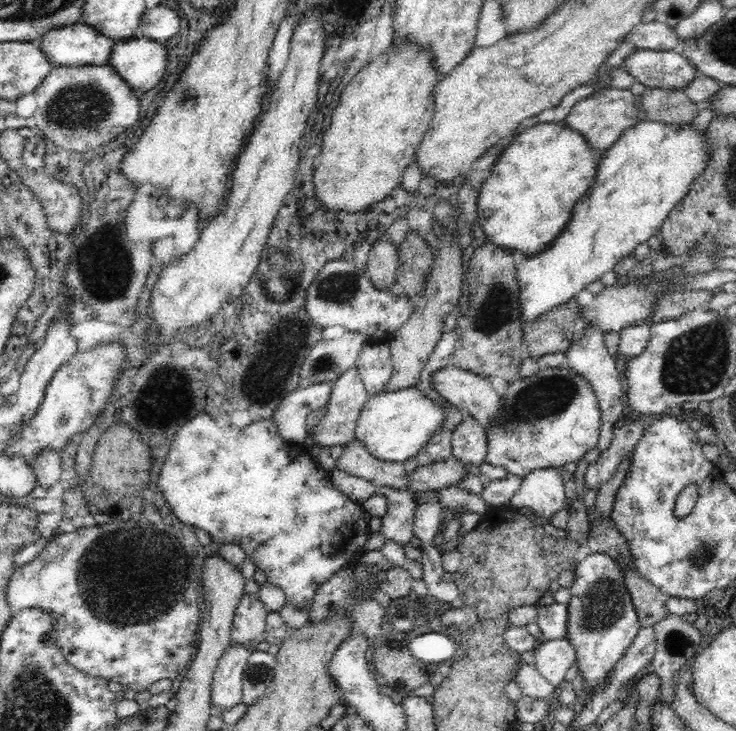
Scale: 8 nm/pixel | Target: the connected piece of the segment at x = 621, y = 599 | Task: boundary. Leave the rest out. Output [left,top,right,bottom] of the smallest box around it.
[567,552,641,695]

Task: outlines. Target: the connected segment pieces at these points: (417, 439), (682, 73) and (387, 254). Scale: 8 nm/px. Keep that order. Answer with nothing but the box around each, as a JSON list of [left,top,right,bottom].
[[354,387,447,463],[621,50,698,89],[364,234,399,290]]

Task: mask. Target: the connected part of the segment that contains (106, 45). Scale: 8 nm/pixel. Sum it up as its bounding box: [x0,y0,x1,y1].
[37,22,117,67]

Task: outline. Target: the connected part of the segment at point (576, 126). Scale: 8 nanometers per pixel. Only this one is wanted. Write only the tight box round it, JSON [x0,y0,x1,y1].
[563,88,640,156]

